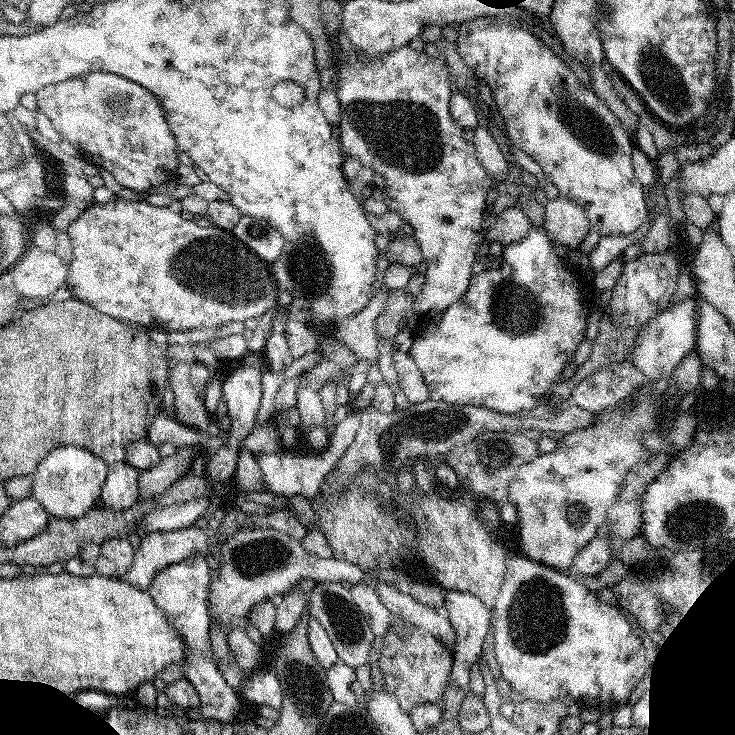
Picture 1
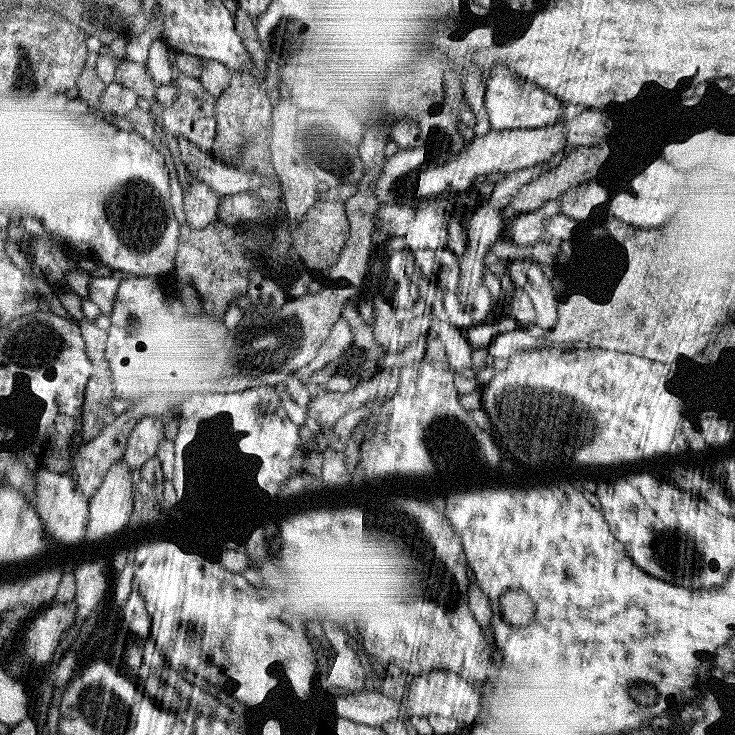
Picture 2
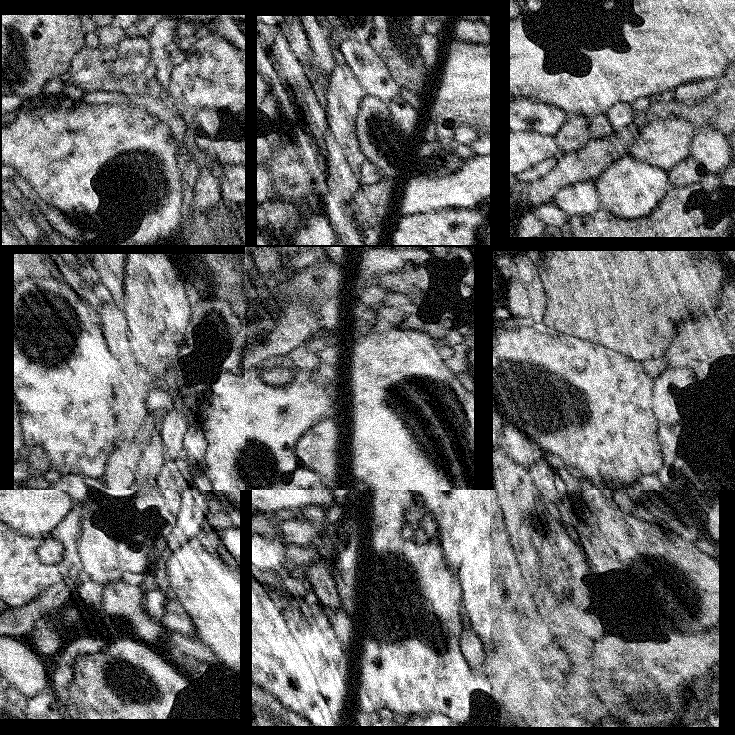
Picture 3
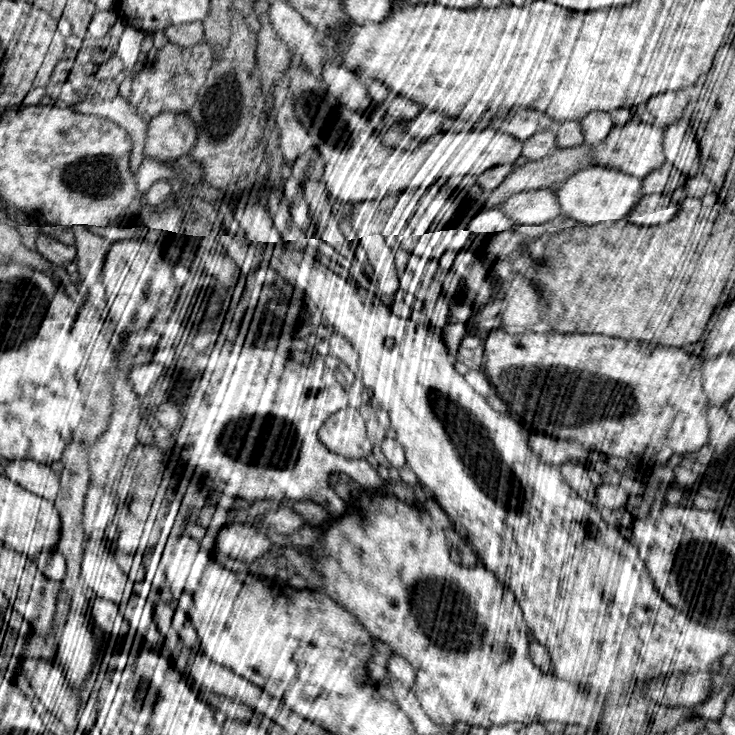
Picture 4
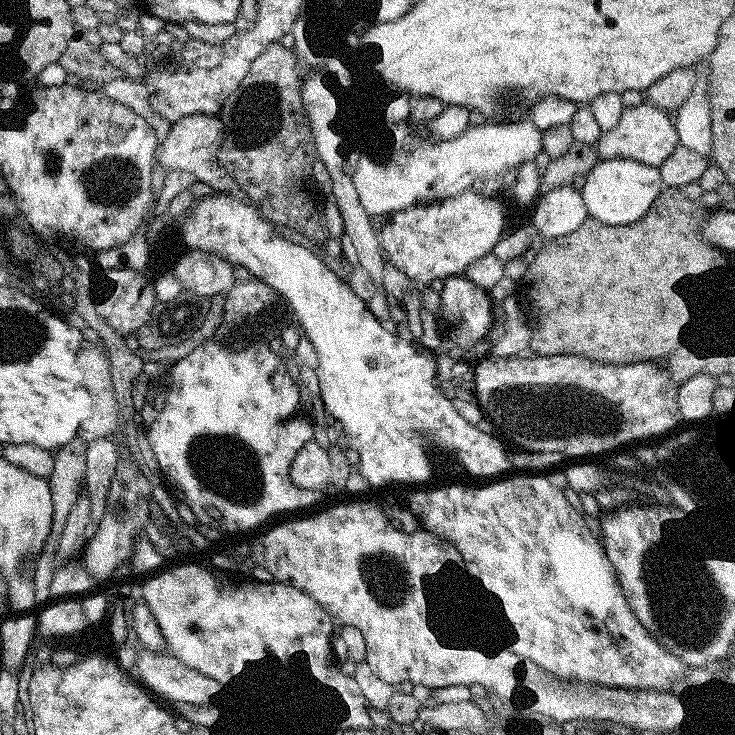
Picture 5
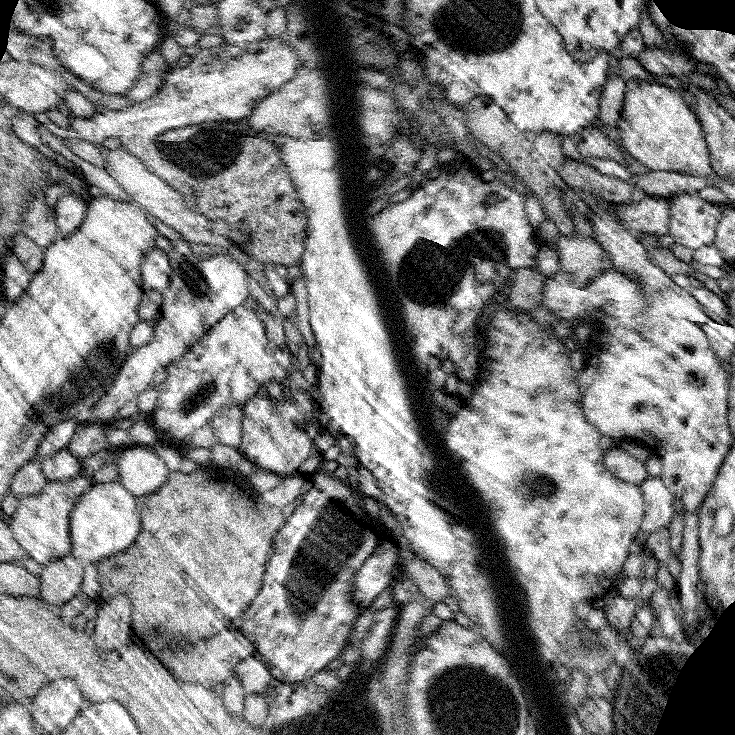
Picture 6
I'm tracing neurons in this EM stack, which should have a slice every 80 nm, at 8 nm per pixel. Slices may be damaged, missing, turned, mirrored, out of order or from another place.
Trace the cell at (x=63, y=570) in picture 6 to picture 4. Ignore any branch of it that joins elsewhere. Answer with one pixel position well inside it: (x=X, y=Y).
(x=666, y=180)

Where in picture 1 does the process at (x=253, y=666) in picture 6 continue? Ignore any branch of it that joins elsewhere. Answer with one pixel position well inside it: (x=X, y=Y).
(x=38, y=273)

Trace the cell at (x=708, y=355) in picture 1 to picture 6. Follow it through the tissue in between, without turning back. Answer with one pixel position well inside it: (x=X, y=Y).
(x=612, y=97)

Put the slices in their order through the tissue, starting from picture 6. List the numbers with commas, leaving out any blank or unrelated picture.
6, 5, 4, 3, 2, 1

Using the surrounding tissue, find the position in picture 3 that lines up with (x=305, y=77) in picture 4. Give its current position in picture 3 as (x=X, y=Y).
(x=380, y=114)

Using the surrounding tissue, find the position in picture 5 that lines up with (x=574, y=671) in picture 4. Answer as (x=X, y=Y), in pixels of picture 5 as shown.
(x=527, y=652)

